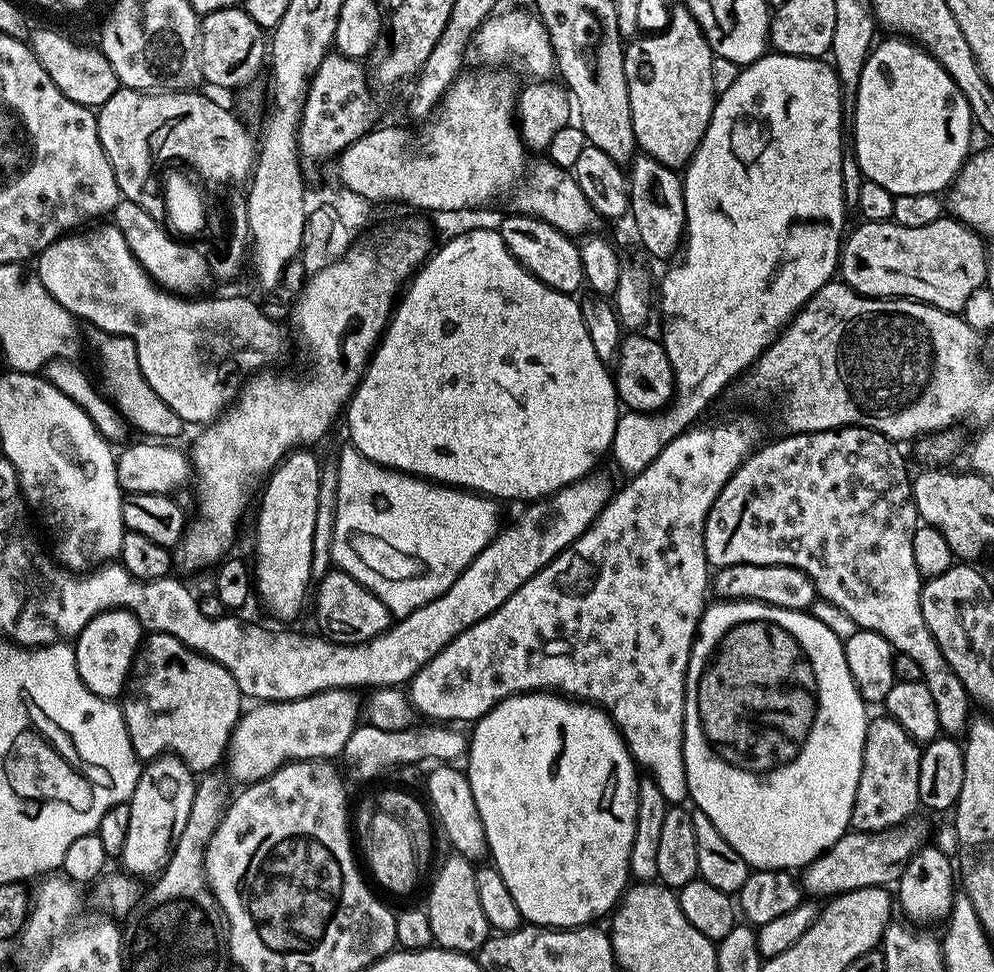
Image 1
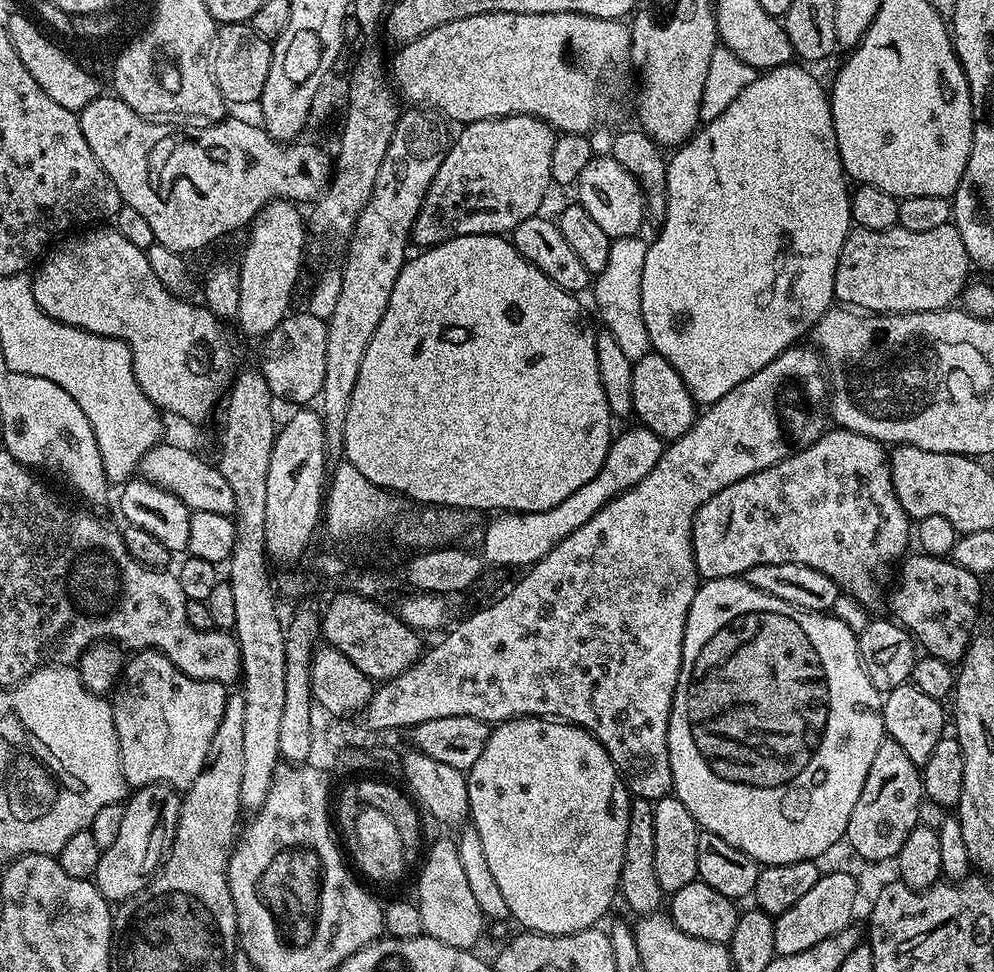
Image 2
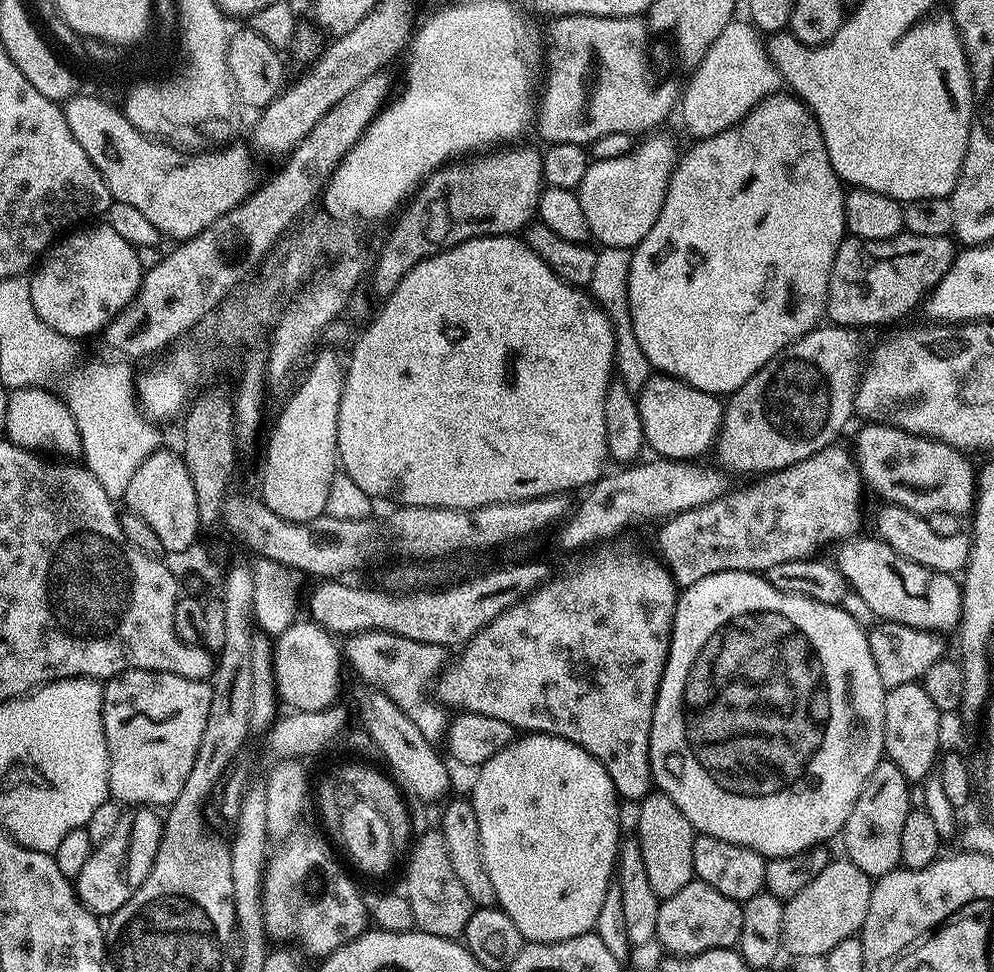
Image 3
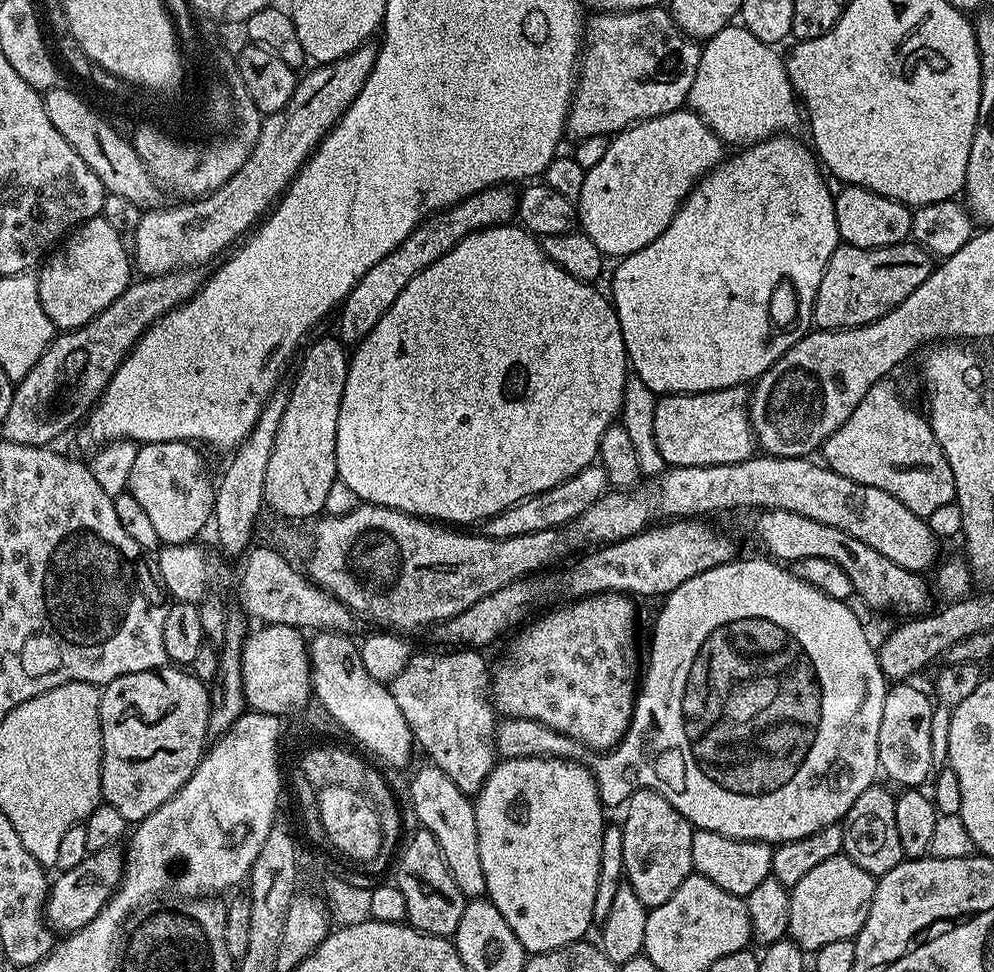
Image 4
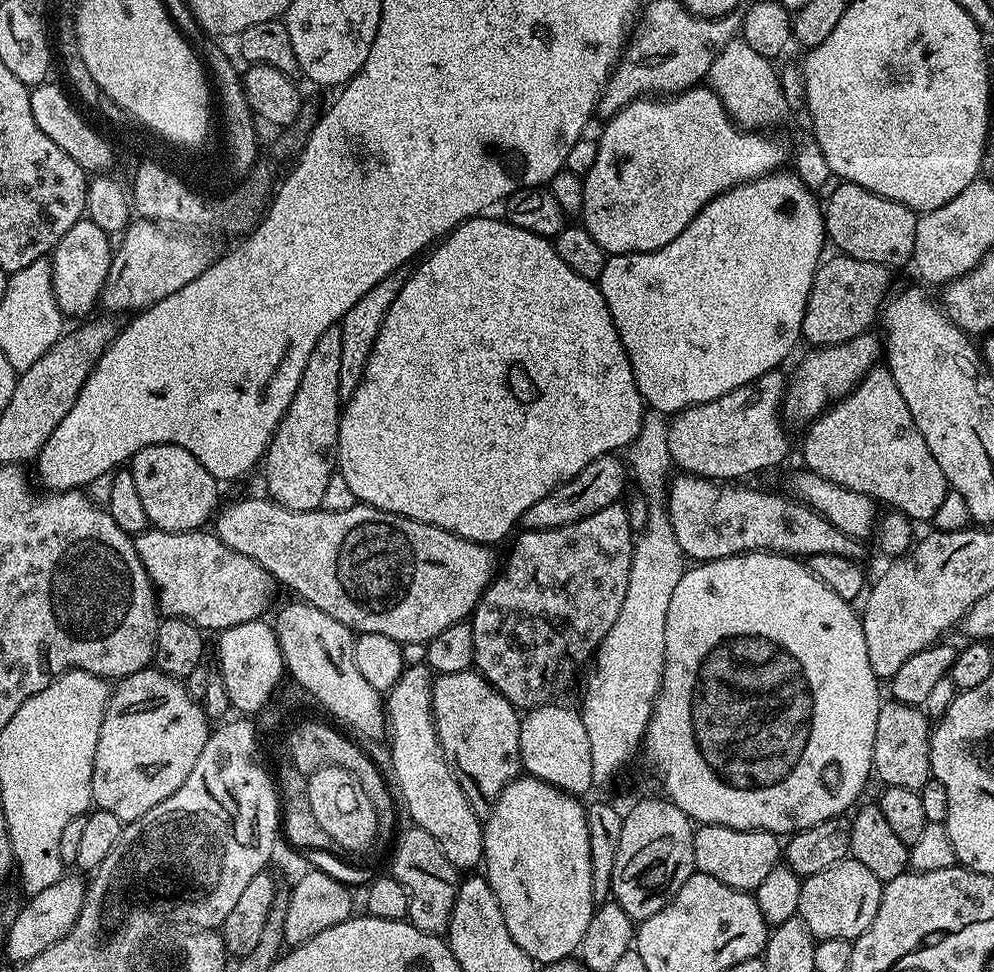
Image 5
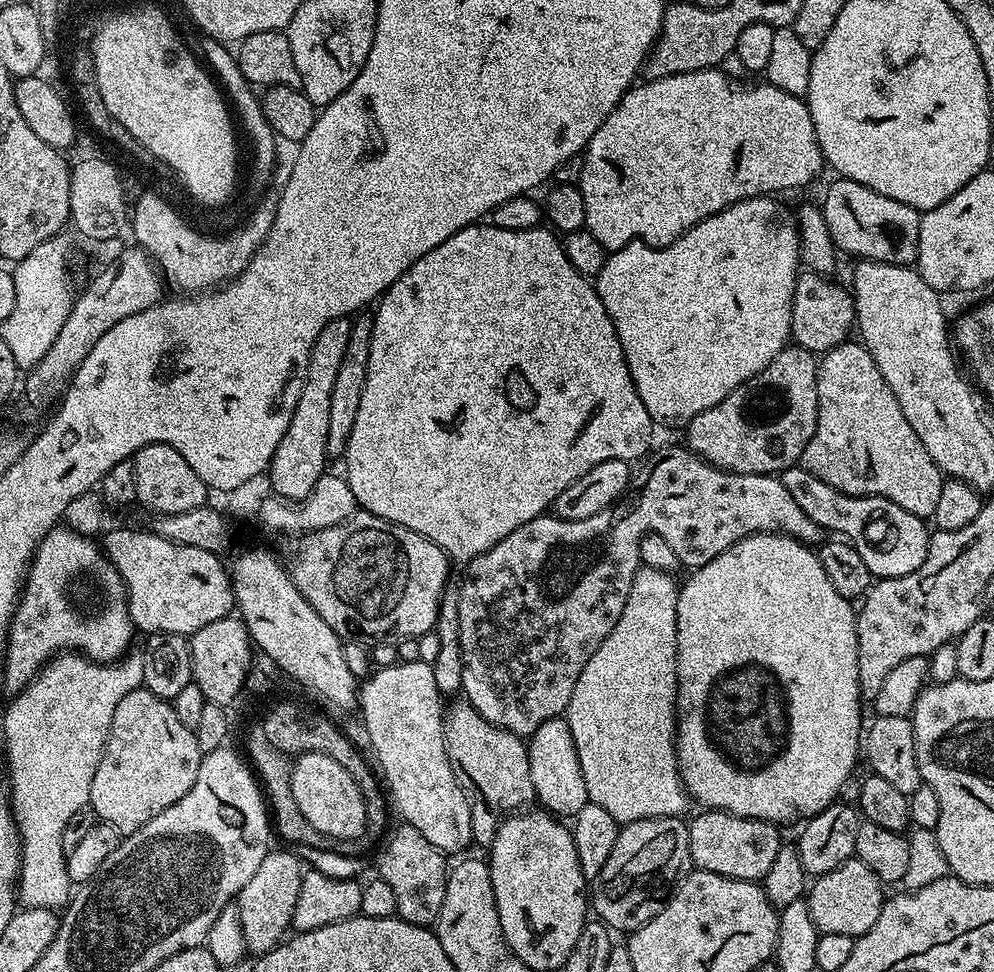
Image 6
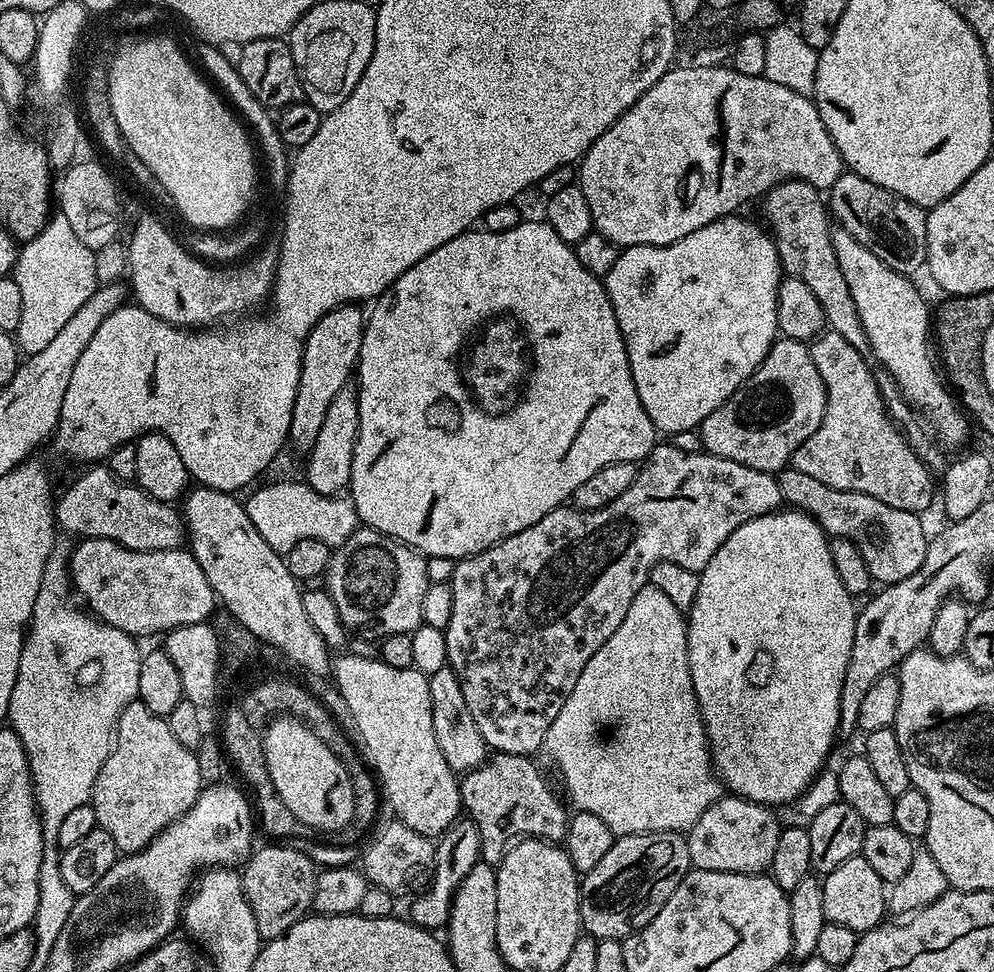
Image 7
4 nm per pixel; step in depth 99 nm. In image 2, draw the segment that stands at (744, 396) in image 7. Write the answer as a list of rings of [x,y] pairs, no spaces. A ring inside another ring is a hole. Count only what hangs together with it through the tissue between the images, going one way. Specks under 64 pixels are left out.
[[[654,351],[647,352],[640,360],[632,365],[634,374],[634,406],[632,411],[635,419],[647,428],[651,435],[659,440],[671,442],[677,440],[686,430],[690,430],[698,415],[697,405],[694,403],[690,390],[682,382],[678,370],[666,362]]]

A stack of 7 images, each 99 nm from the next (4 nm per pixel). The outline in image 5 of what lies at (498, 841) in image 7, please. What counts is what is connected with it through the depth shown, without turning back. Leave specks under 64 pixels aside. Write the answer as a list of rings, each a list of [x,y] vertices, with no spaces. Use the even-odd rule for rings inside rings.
[[[475,670],[437,675],[433,679],[431,690],[432,723],[436,726],[438,742],[442,746],[444,756],[476,815],[481,818],[487,817],[505,786],[522,772],[518,746],[521,713],[505,696],[489,686],[488,681]]]

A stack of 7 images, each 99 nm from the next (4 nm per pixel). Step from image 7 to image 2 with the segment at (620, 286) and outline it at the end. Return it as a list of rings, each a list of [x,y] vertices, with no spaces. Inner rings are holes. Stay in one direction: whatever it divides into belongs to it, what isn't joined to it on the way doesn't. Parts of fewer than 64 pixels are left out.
[[[793,62],[783,64],[780,68],[761,71],[722,114],[707,121],[666,160],[666,214],[659,225],[660,237],[649,243],[646,266],[642,266],[642,322],[646,322],[646,334],[650,334],[652,351],[666,358],[666,362],[678,370],[693,401],[700,406],[718,402],[730,394],[734,386],[746,382],[746,378],[758,374],[758,370],[774,362],[778,354],[803,341],[800,339],[803,336],[805,339],[811,333],[816,323],[834,304],[834,274],[842,246],[853,227],[850,184],[846,179],[844,163],[840,161],[829,93],[825,85],[823,88],[806,69],[799,66],[804,67]]]

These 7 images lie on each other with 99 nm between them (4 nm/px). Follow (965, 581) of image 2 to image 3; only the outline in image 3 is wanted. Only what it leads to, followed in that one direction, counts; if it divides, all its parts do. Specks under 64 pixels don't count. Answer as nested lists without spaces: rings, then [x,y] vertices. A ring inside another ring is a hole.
[[[862,537],[841,541],[837,545],[834,563],[847,578],[851,591],[860,594],[869,603],[873,617],[885,623],[914,626],[941,634],[951,633],[959,627],[961,590],[959,581],[953,575],[948,576],[902,558],[879,537]]]

